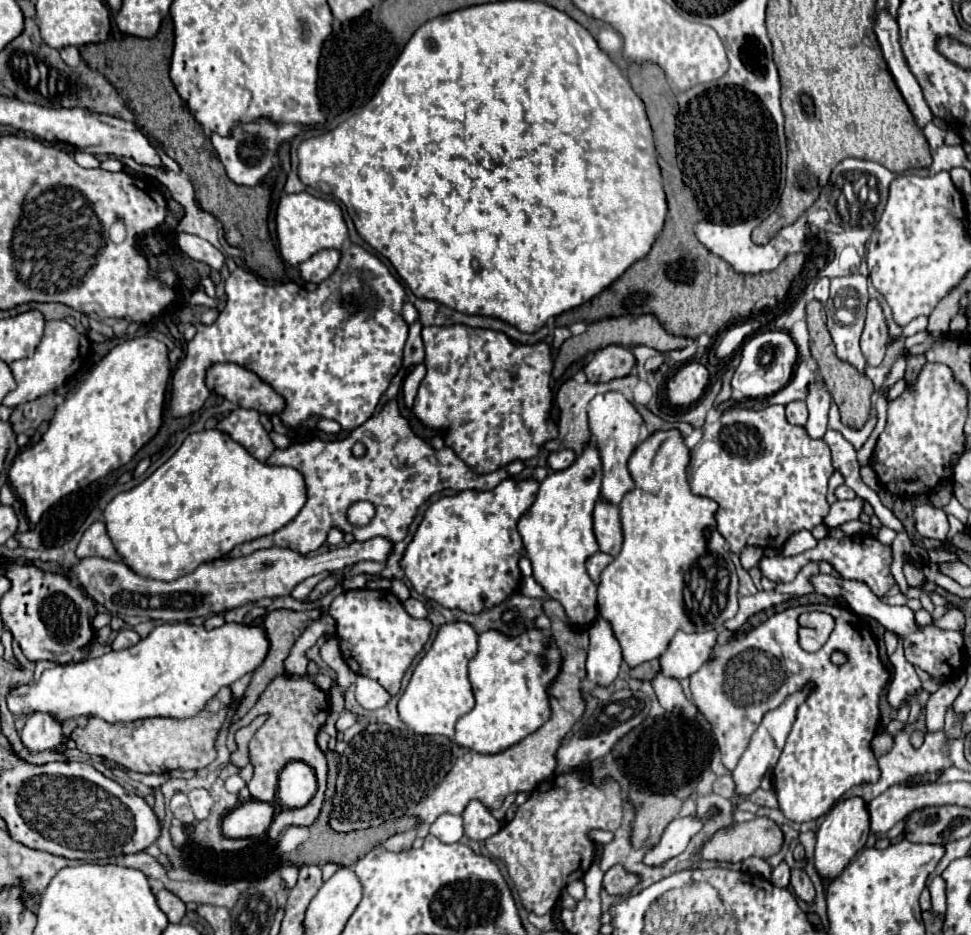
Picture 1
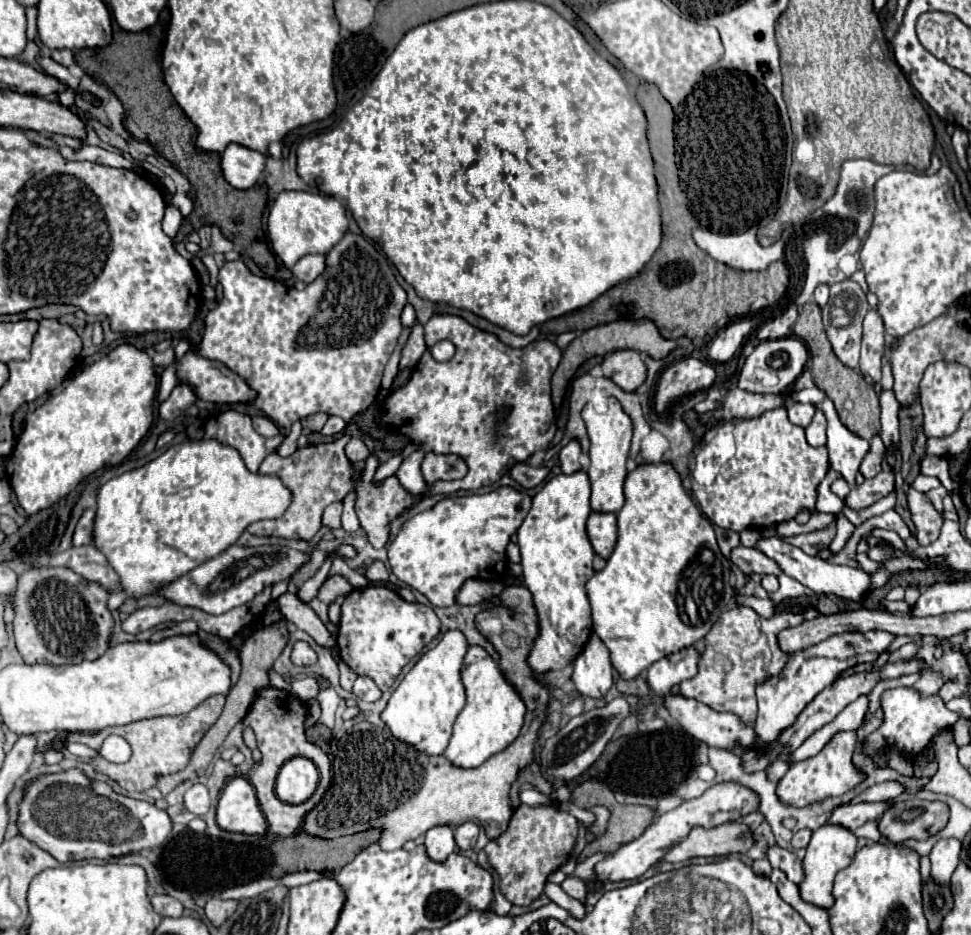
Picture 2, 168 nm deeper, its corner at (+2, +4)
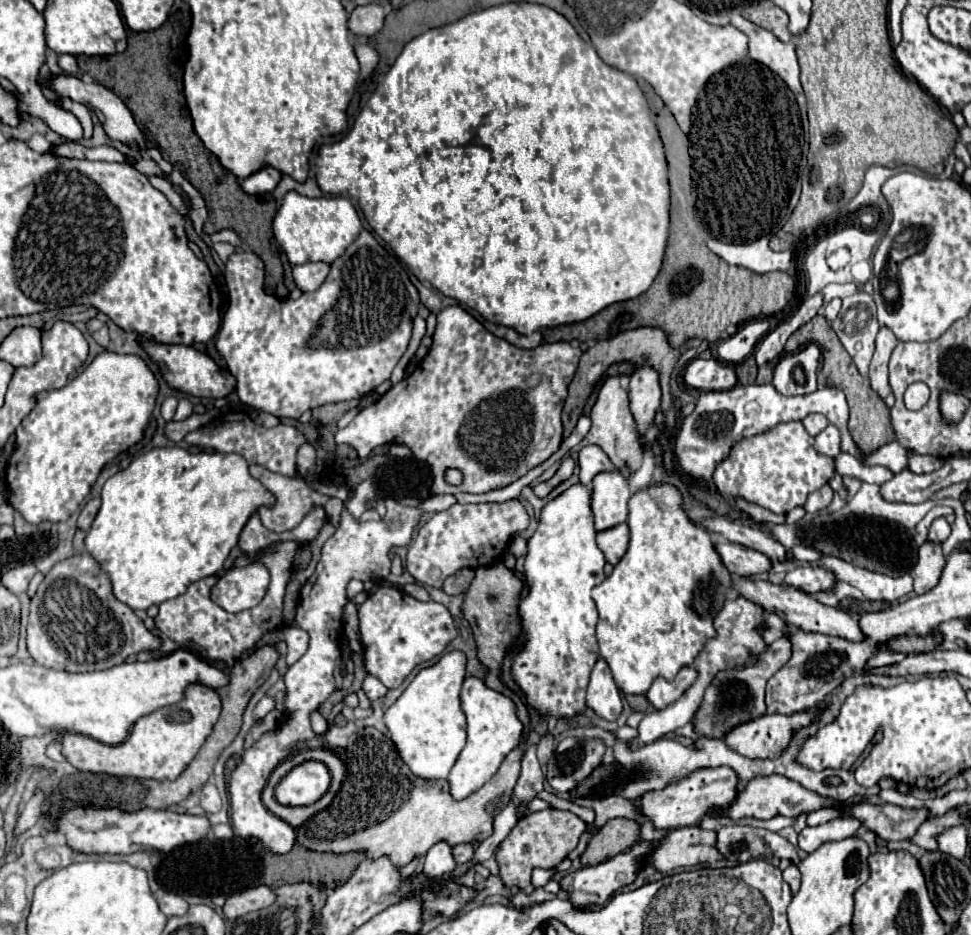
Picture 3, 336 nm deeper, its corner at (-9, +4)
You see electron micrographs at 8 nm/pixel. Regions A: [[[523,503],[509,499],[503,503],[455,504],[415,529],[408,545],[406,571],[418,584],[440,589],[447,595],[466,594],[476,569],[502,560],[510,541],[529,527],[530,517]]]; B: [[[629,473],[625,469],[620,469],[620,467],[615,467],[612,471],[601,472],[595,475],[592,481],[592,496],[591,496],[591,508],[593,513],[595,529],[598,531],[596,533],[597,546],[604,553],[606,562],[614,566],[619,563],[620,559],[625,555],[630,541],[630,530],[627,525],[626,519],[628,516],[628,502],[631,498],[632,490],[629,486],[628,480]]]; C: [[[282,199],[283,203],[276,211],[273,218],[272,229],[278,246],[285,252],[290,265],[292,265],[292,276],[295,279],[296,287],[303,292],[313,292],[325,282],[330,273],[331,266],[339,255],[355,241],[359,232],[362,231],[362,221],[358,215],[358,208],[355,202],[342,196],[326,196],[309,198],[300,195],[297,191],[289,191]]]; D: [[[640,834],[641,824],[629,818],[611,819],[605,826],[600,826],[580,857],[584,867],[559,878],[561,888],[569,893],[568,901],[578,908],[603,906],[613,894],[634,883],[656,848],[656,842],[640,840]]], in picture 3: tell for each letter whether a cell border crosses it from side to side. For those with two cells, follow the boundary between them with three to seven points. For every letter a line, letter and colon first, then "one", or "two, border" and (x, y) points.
A: two, border (474, 571), (467, 567), (457, 570), (443, 582), (442, 589)
B: two, border (625, 522), (619, 522), (609, 528), (598, 531)
C: two, border (329, 263), (323, 260), (308, 261), (293, 266)
D: two, border (640, 840), (637, 840), (631, 846), (607, 860), (584, 866)

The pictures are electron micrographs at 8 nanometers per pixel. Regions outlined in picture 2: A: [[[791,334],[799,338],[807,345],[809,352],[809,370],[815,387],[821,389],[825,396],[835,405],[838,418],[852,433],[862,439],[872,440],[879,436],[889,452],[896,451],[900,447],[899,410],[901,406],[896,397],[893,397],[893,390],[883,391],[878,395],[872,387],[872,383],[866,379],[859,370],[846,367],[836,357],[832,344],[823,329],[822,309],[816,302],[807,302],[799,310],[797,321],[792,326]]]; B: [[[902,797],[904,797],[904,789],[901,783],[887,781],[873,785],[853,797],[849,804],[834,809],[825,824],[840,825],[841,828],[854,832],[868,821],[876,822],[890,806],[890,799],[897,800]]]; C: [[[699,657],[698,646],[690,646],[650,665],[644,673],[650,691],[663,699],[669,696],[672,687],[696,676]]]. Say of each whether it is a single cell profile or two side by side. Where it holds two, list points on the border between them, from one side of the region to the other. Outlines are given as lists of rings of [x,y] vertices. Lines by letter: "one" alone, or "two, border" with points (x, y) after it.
A: two, border (879, 395), (879, 415), (879, 435)
B: two, border (888, 802), (863, 801), (849, 804)
C: one

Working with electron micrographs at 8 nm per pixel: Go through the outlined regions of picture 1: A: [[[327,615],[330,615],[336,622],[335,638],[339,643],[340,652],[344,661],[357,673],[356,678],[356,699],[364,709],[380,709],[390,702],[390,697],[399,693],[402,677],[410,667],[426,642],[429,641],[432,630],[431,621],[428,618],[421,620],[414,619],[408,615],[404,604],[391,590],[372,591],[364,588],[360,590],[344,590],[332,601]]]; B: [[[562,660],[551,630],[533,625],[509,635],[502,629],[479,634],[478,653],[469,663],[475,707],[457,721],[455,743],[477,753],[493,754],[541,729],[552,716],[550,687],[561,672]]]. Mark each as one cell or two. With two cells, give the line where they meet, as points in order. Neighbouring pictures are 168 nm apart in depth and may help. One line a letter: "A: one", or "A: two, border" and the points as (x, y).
A: two, border (358, 675), (364, 674), (373, 678), (391, 695)
B: one

